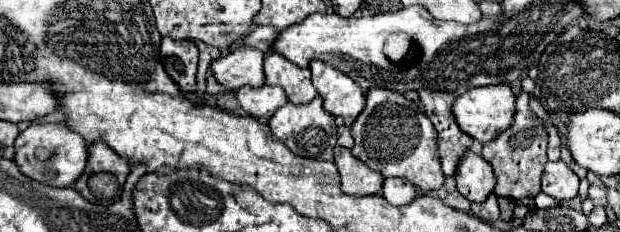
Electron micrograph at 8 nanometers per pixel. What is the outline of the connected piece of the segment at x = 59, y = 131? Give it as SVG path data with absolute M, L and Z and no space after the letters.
M32 124L16 138L16 156L20 172L32 180L46 182L50 186L72 186L86 166L86 142L82 136L70 132L66 124Z

